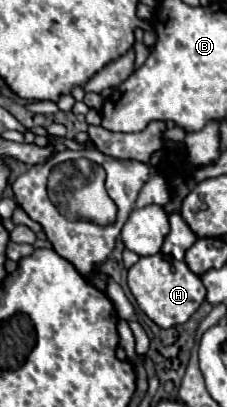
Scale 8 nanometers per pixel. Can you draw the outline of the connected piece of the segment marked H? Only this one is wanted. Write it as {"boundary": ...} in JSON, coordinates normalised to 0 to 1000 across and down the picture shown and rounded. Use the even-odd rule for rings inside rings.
{"boundary":[[[727,624],[612,634],[612,644],[568,658],[559,693],[612,757],[709,806],[815,796],[841,781],[841,771],[877,757],[877,747],[903,737],[903,703],[885,683],[850,673],[815,644],[762,634],[744,639]]]}

